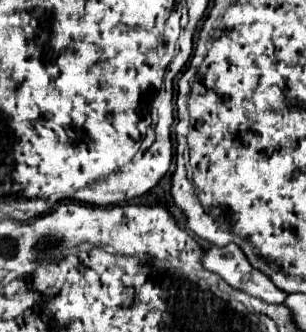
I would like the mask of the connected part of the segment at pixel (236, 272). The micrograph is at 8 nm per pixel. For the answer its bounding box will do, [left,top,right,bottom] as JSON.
[202,243,288,305]

